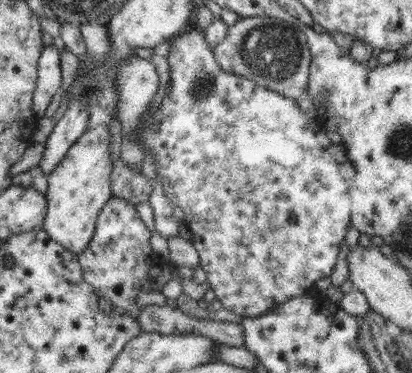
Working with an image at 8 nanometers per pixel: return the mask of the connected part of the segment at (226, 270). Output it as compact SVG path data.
M190 27L183 35L171 40L168 64L171 83L164 95L161 108L151 116L145 126L145 143L151 149L156 173L161 176L165 195L174 206L177 205L184 211L183 223L189 227L189 232L193 237L191 244L199 253L200 266L207 272L207 283L211 286L210 289L215 293L216 299L221 300L223 307L244 317L260 316L293 297L305 295L313 290L317 281L330 277L333 267L336 266L342 243L346 241L348 227L352 225L351 198L348 191L353 181L343 179L340 163L329 156L326 147L317 142L315 136L317 128L308 124L305 114L298 108L295 101L269 91L250 79L245 79L235 73L227 73L216 62L213 50L205 42L204 32L200 29Z

